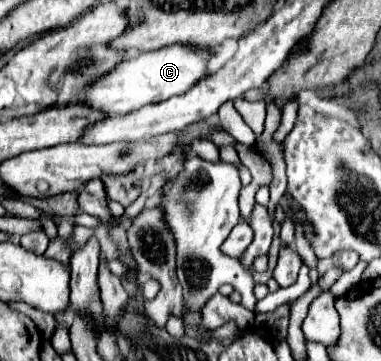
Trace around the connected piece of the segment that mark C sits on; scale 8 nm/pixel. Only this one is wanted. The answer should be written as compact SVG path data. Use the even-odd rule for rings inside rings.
M172 44L154 52L140 52L126 58L110 74L94 82L84 94L84 104L104 110L110 116L124 116L142 106L164 102L166 98L184 94L196 82L208 76L208 58L202 56L202 50L192 44Z

